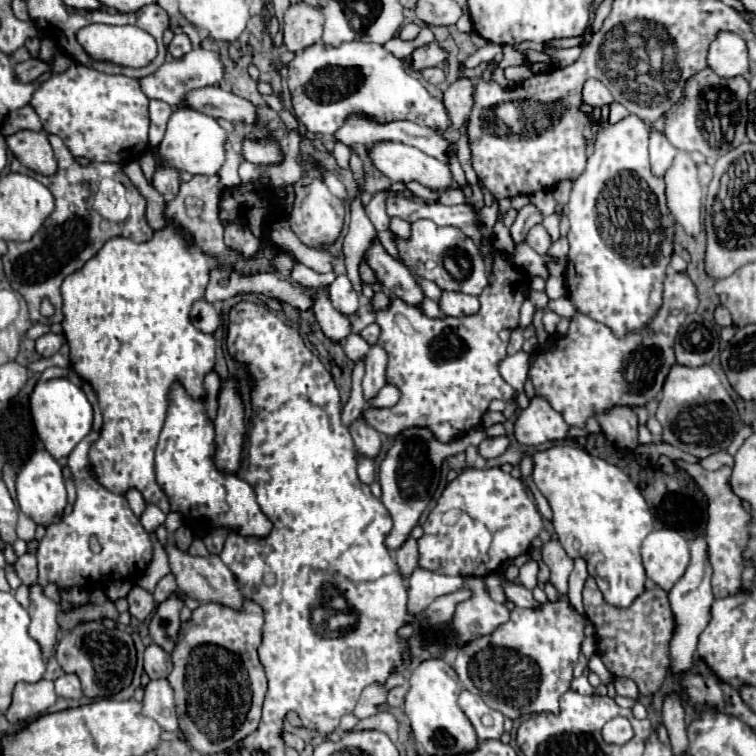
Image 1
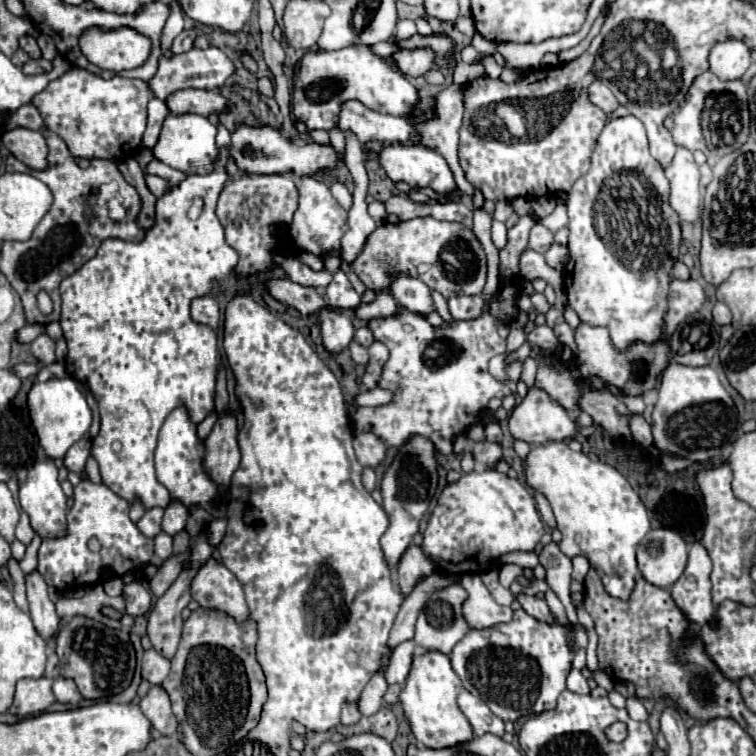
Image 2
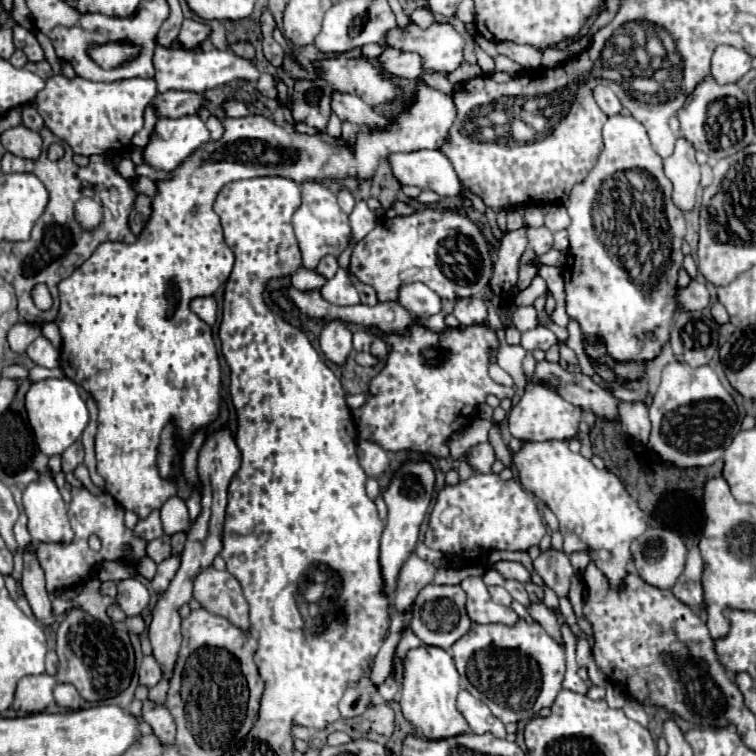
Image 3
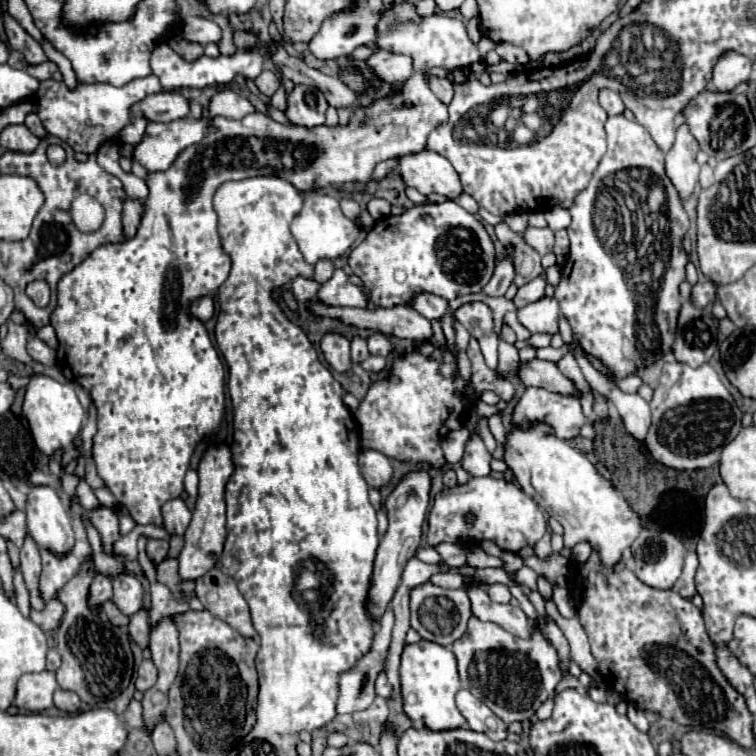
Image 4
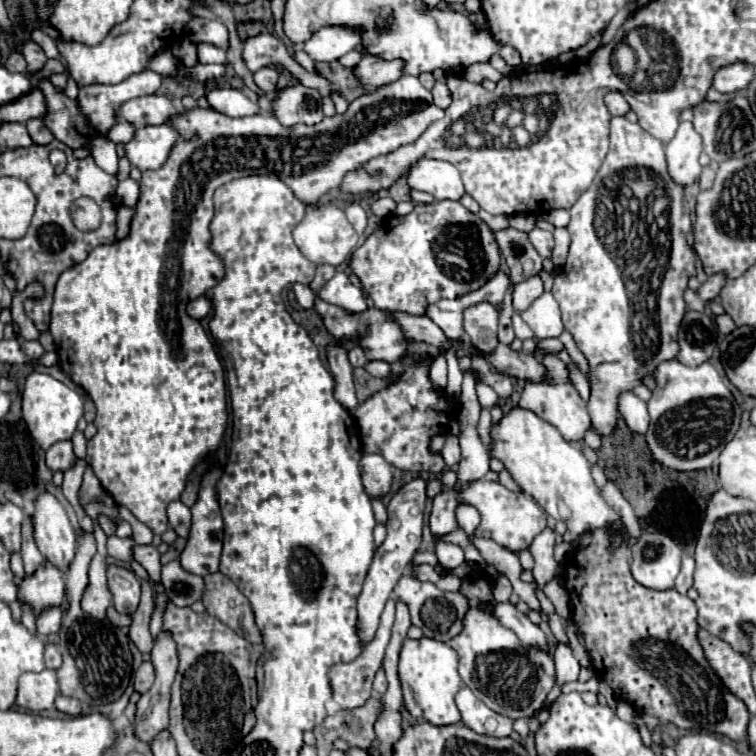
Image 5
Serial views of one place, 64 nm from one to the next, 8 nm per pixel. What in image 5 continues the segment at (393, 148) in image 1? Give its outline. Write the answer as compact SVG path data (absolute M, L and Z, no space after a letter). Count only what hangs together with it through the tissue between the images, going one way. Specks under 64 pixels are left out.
M420 158L408 172L408 184L414 190L432 194L436 200L460 200L464 196L460 172L444 160Z

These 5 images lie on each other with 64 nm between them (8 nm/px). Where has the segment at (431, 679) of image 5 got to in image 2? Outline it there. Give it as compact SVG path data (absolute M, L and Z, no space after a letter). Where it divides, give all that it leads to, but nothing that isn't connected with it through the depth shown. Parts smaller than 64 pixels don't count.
M424 652L414 656L406 686L400 694L404 716L410 722L410 728L416 740L428 748L450 748L460 742L474 738L470 722L456 704L456 696L462 690L462 682L454 672L450 658L442 652Z

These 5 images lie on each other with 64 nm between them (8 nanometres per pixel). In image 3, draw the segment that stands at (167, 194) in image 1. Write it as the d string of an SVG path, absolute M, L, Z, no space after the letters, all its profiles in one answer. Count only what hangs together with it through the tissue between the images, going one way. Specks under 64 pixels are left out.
M138 178L136 182L130 182L130 186L134 188L134 192L144 194L144 196L148 196L148 198L152 198L152 196L156 194L156 184L154 184L154 180L150 180L150 178Z

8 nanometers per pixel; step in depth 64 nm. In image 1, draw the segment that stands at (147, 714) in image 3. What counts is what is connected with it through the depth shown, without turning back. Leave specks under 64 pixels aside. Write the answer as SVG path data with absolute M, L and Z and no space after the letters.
M152 680L146 686L142 714L150 716L166 732L178 732L178 716L174 712L174 692L166 680Z

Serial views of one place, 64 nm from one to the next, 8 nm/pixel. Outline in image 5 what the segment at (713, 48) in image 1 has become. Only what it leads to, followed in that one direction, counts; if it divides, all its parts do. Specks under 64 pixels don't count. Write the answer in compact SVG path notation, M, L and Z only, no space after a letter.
M730 64L716 72L714 76L714 88L722 94L732 94L738 90L744 90L750 80L754 78L754 66L750 64Z

